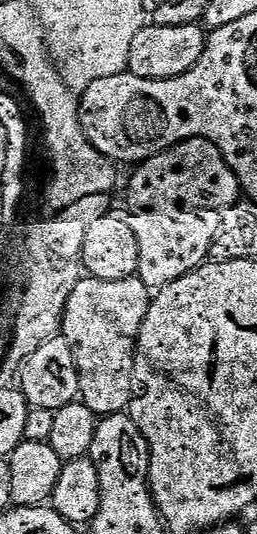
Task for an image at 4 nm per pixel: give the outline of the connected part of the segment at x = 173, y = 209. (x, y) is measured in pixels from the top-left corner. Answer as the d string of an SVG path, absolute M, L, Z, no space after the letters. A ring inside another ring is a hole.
M184 139L145 160L134 171L127 210L136 222L139 237L137 275L150 292L156 293L209 259L211 245L238 206L239 184L219 149L206 139Z

